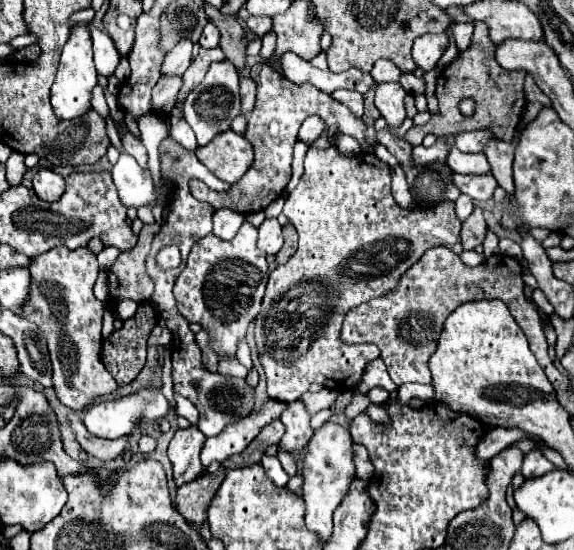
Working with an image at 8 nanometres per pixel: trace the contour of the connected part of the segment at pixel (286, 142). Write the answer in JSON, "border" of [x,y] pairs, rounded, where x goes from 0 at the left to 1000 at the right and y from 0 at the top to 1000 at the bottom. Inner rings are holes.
{"border":[[[467,115],[439,118],[436,136],[449,155],[446,195],[429,213],[432,227],[425,238],[425,249],[439,260],[439,271],[443,271],[443,293],[439,293],[436,307],[429,311],[429,318],[415,333],[404,336],[404,344],[397,351],[369,347],[345,325],[331,329],[331,351],[345,365],[359,365],[359,369],[373,373],[376,380],[397,376],[397,380],[422,387],[422,391],[439,387],[439,384],[460,384],[498,344],[498,336],[505,329],[509,267],[519,253],[519,235],[533,213],[557,209],[571,224],[571,231],[578,231],[578,227],[592,227],[603,209],[610,209],[610,213],[617,209],[606,195],[599,195],[596,187],[578,180],[571,169],[551,162],[547,155],[540,155],[540,151],[516,155],[516,151],[498,147]]]}

